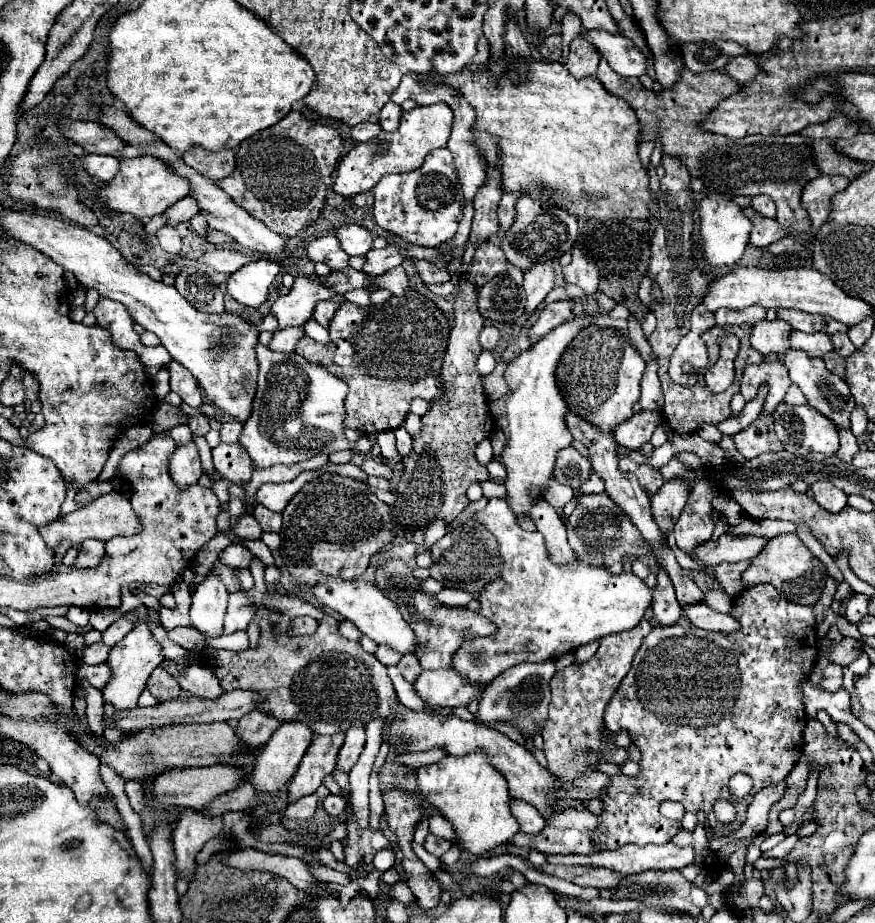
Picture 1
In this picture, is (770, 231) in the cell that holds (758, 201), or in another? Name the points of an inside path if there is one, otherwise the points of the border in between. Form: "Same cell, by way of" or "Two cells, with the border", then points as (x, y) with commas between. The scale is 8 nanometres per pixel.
Two cells, with the border (751, 205), (761, 216), (767, 218), (776, 218)

